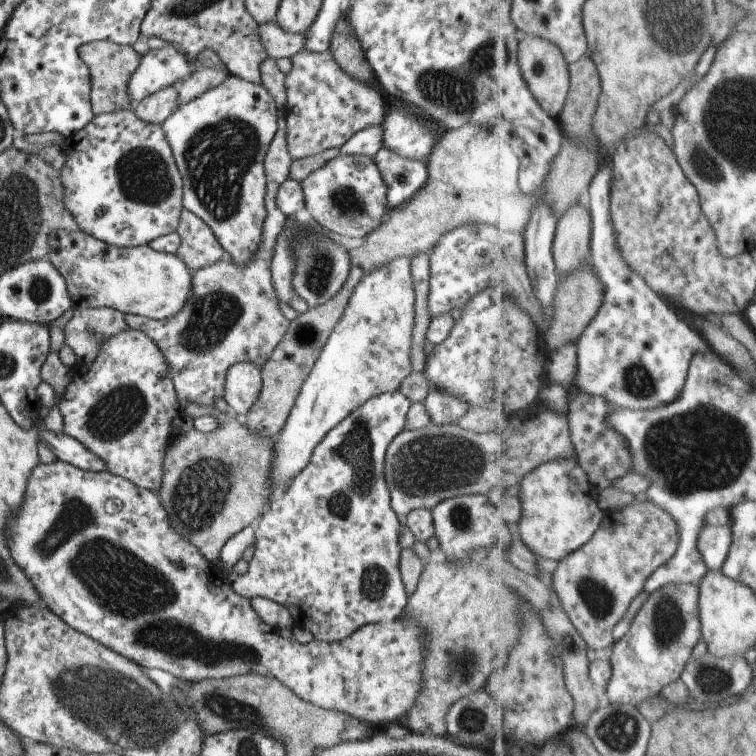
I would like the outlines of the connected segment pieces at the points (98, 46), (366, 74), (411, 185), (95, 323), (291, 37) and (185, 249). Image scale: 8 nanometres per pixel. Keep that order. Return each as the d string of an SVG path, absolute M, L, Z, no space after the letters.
M108 40L88 42L78 48L78 53L90 70L92 83L90 97L94 115L133 109L134 106L130 102L130 96L128 96L128 80L142 59L142 56L134 50L133 46L118 45Z
M346 13L342 14L336 22L336 30L330 36L330 54L338 62L338 66L354 80L370 82L374 78L372 66L364 58L360 50L360 40L348 22Z
M381 148L373 160L386 184L387 212L412 200L429 180L428 166L423 160L402 158L388 148Z
M109 307L76 308L72 320L63 329L65 344L76 354L76 361L92 364L100 346L110 336L128 330L124 316L124 313Z
M277 22L257 24L260 44L264 46L268 57L289 58L298 54L305 46L306 34L288 34L278 27Z
M182 209L175 234L180 236L180 246L175 256L184 260L192 272L215 264L226 256L226 250L218 244L216 234L188 210Z

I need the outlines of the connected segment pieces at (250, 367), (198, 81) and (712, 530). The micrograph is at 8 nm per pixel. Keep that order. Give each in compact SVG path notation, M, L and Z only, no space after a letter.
M236 362L227 369L223 398L232 413L247 414L262 389L261 368L254 362Z
M223 63L219 65L217 68L196 66L194 73L190 74L190 77L186 78L177 87L179 106L190 102L192 98L196 98L200 94L204 94L210 88L216 88L218 84L226 80L229 72Z
M708 525L700 534L700 552L712 571L724 571L734 546L734 530L731 525Z

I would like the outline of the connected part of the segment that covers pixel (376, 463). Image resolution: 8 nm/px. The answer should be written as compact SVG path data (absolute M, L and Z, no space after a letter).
M399 391L382 392L382 394L370 398L360 408L356 408L354 412L348 414L345 420L342 420L338 426L332 428L324 436L322 442L312 452L308 466L290 482L288 489L280 498L271 501L260 520L256 523L256 552L254 552L252 561L249 563L248 572L244 575L230 573L227 577L227 582L231 584L236 594L240 594L243 598L250 600L255 597L265 597L280 604L280 606L284 606L290 612L294 625L312 632L315 640L340 641L352 635L356 630L368 626L368 624L390 622L390 620L394 620L394 618L404 614L403 611L405 610L408 597L400 573L402 548L399 544L399 536L402 533L403 526L398 521L398 516L392 510L390 504L390 492L388 492L388 484L384 480L384 464L390 442L403 431L406 425L406 414L410 408L410 400Z

